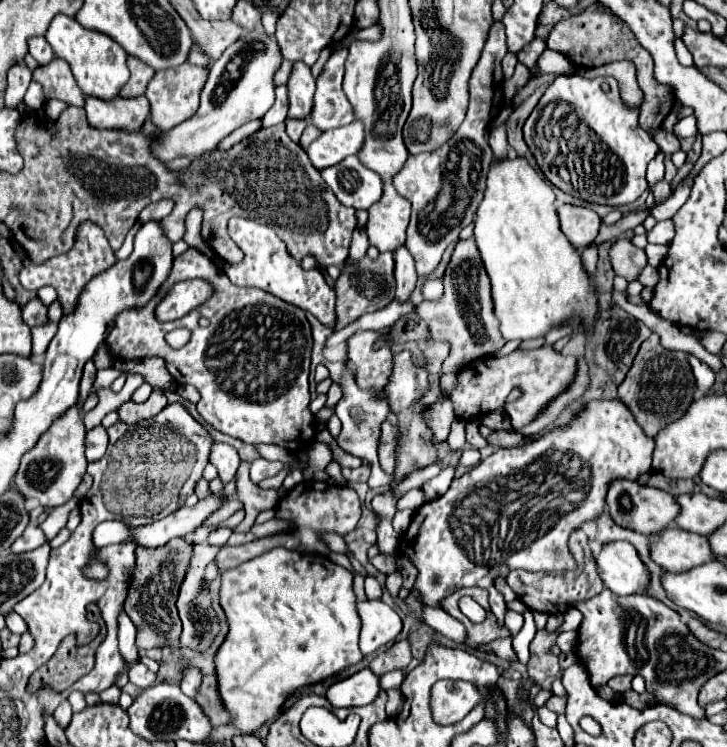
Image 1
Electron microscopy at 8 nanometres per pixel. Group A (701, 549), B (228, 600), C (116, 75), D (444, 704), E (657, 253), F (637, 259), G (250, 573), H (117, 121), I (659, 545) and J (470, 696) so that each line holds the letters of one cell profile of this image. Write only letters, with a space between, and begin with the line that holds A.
A I
B G
C
D J
E
F
H

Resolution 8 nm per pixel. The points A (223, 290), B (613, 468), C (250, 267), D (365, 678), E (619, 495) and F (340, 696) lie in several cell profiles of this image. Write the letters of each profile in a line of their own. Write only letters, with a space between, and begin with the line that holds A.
A
B
C
D F
E

